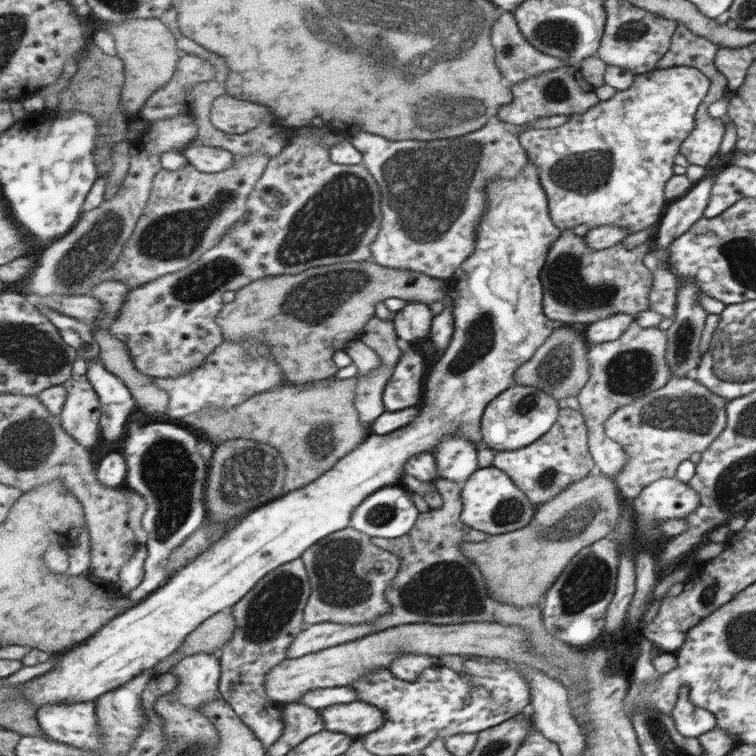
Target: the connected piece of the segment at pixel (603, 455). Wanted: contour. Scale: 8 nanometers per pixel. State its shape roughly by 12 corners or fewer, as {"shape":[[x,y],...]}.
{"shape":[[636,321],[593,345],[577,395],[599,472],[628,460],[606,435],[620,407],[671,380],[668,334]]}

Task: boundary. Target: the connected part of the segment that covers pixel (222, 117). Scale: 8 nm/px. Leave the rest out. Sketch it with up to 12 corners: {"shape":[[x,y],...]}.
{"shape":[[224,94],[214,99],[210,122],[242,134],[267,118],[267,107]]}

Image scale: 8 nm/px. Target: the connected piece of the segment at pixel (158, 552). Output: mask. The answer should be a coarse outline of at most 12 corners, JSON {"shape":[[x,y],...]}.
{"shape":[[176,424],[132,428],[125,486],[145,500],[145,599],[204,522],[206,462]]}

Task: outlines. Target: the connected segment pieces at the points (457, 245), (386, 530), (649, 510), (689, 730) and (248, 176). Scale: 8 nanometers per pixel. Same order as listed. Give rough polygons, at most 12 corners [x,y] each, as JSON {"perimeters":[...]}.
{"perimeters":[[[510,123],[436,141],[347,138],[384,190],[371,261],[451,278],[488,181],[527,151]],[[396,485],[368,496],[351,514],[370,538],[398,538],[418,521]],[[660,478],[634,500],[638,540],[660,542],[661,522],[686,518],[698,491]],[[681,686],[670,715],[678,733],[698,738],[717,726]],[[268,155],[160,170],[113,278],[197,262],[245,216]]]}

